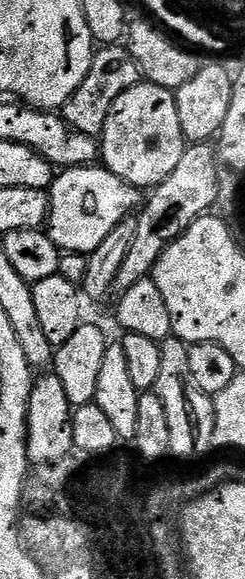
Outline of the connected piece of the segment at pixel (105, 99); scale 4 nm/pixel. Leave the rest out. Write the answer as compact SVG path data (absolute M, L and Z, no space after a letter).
M125 44L102 45L94 54L88 75L84 75L84 83L80 83L80 87L76 87L76 91L72 91L72 95L62 105L60 116L71 128L84 135L101 138L108 111L112 111L112 103L116 103L116 99L120 99L128 87L136 87L142 80L140 67Z

